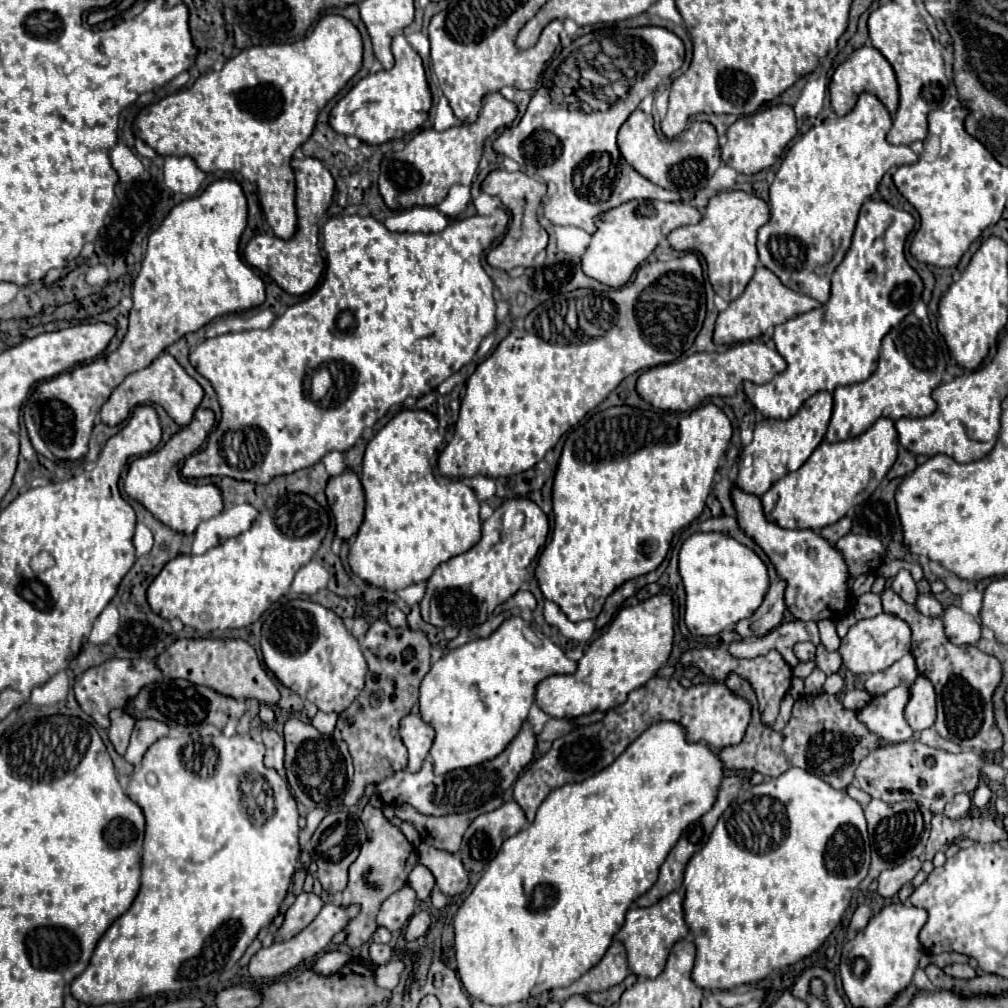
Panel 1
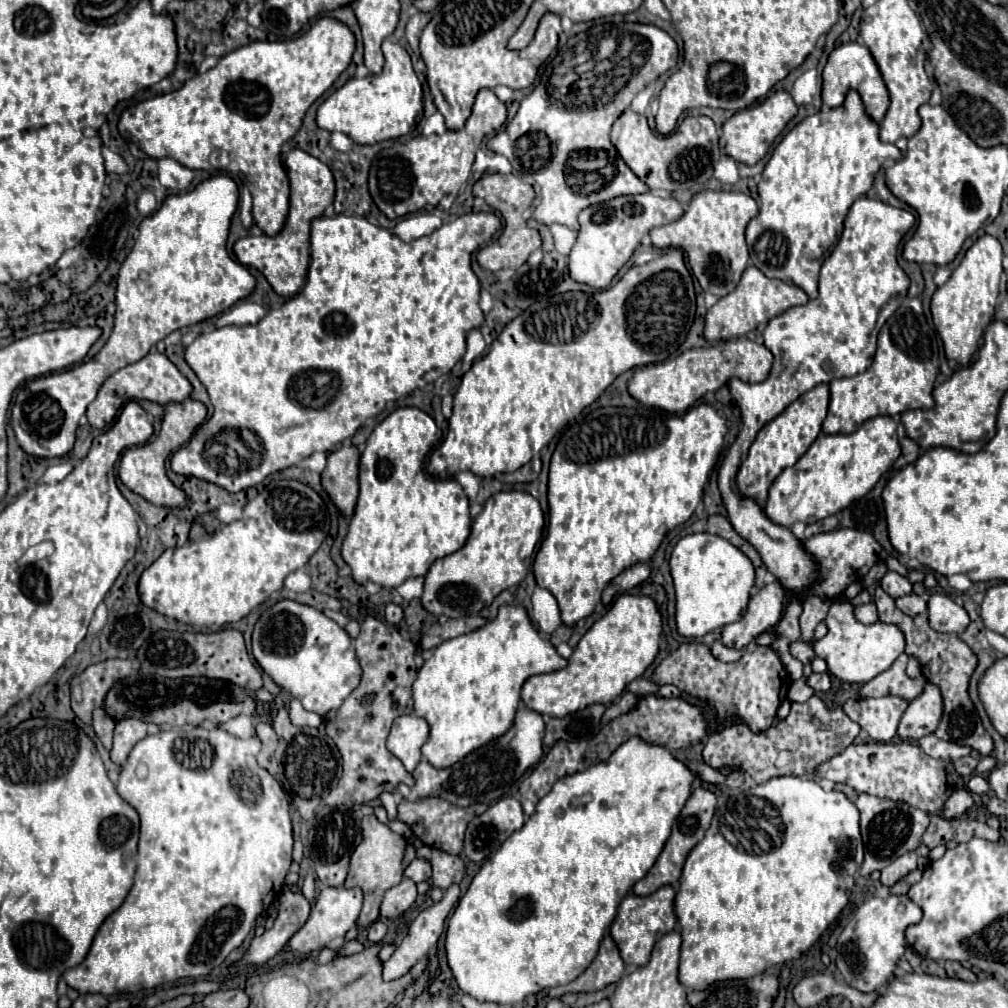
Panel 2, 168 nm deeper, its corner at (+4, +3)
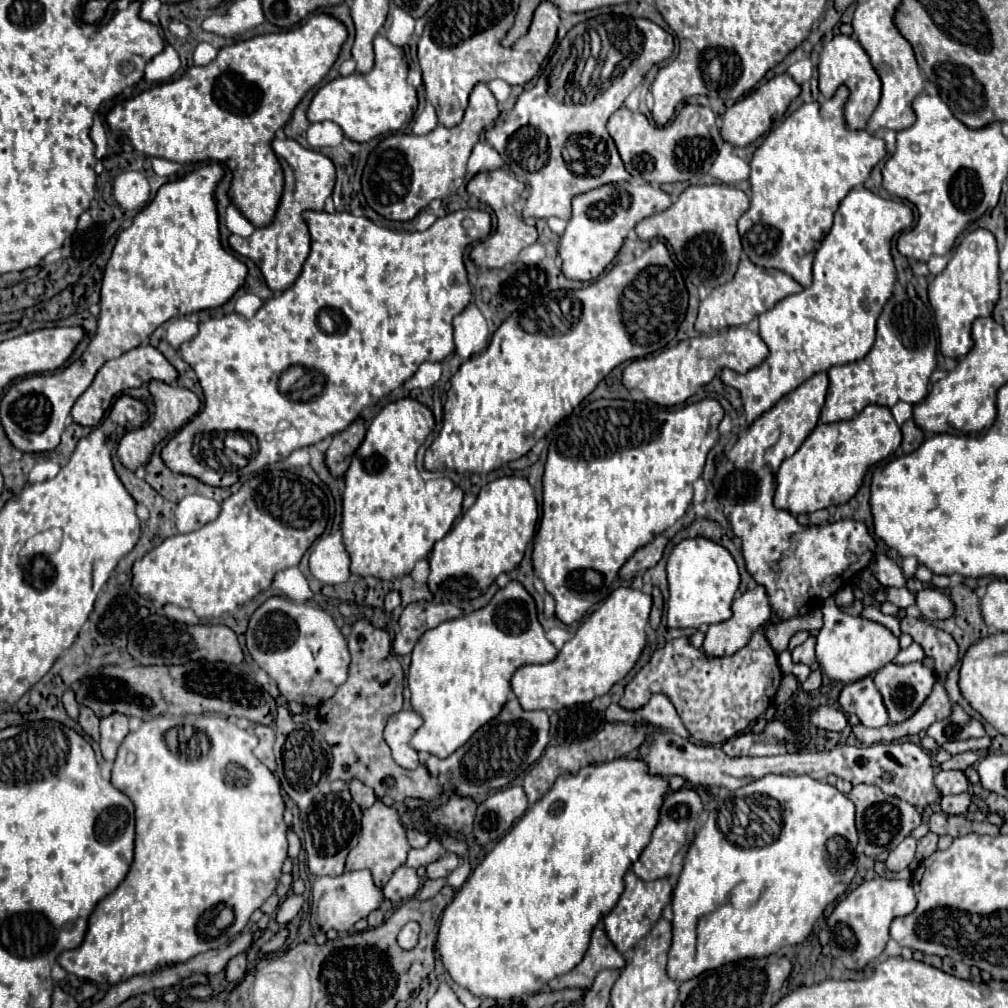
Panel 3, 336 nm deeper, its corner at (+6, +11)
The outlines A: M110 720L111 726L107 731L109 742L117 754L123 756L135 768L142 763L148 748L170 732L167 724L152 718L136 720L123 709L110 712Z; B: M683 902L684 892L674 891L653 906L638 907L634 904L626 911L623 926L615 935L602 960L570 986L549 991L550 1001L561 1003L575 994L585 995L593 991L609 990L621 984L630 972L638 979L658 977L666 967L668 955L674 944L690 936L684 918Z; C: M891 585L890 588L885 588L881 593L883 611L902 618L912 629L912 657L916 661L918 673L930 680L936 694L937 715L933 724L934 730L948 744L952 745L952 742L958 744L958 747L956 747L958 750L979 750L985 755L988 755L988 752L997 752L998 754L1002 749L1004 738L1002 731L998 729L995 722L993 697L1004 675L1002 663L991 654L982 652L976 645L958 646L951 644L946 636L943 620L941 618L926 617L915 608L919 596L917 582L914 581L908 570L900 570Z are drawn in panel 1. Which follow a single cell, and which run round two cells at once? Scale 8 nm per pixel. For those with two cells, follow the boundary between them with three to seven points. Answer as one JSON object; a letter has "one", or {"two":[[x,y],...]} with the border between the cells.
{"A":{"two":[[136,720],[129,738],[123,756]]},"B":{"two":[[615,939],[625,948],[626,960],[630,971]]},"C":{"two":[[891,586],[907,603],[914,605]]}}

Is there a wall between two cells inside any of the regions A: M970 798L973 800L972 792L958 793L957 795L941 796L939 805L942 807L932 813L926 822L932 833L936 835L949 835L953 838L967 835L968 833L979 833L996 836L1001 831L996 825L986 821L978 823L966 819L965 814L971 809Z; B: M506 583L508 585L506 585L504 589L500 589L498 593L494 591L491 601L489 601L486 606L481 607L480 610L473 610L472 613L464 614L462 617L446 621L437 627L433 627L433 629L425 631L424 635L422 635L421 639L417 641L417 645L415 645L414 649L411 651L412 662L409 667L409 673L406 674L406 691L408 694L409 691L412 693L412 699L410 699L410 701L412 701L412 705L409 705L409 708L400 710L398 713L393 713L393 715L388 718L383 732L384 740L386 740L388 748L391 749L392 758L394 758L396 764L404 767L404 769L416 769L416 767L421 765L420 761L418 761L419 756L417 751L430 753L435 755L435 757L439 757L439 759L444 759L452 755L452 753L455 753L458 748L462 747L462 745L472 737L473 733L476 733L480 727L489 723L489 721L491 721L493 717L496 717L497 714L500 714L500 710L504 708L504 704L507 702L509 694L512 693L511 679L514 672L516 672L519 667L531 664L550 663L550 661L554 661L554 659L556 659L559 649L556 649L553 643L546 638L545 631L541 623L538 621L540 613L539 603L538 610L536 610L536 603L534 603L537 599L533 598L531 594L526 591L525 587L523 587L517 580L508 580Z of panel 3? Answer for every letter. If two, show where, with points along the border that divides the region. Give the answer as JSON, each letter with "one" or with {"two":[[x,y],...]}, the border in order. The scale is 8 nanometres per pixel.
{"A":{"two":[[938,810],[947,814],[964,814]]},"B":{"two":[[408,708],[414,710],[422,719],[422,724],[409,741],[409,744],[416,752]]}}

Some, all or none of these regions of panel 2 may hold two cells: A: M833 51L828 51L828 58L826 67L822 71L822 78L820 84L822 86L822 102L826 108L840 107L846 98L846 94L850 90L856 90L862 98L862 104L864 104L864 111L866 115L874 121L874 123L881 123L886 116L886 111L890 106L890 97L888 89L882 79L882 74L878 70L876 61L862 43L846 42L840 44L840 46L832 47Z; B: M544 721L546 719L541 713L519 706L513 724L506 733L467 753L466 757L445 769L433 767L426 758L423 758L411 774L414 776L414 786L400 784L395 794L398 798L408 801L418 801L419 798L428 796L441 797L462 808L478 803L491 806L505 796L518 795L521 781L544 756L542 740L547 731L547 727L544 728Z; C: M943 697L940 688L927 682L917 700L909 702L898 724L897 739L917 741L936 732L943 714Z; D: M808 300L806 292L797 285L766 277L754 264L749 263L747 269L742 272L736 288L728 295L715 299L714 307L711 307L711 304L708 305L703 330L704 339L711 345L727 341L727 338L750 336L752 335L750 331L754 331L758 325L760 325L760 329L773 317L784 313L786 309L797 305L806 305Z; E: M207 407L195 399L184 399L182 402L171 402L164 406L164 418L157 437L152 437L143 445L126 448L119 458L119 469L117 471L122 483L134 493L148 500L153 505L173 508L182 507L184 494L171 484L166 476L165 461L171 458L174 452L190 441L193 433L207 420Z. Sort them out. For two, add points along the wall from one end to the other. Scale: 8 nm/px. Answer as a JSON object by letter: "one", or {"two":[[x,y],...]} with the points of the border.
{"A":"one","B":"one","C":"one","D":"one","E":"one"}

